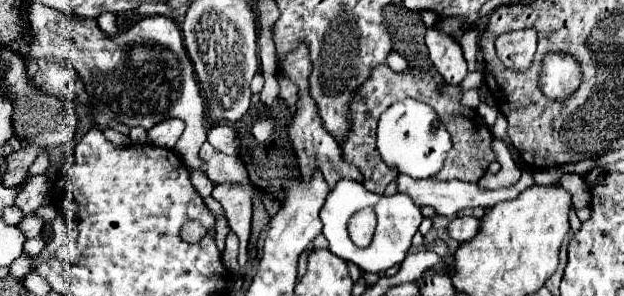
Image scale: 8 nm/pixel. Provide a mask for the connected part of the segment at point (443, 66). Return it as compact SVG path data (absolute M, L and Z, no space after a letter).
M434 26L428 28L426 46L430 50L430 60L436 72L446 80L446 84L460 84L466 78L466 60L462 56L462 48L458 48L456 40Z

